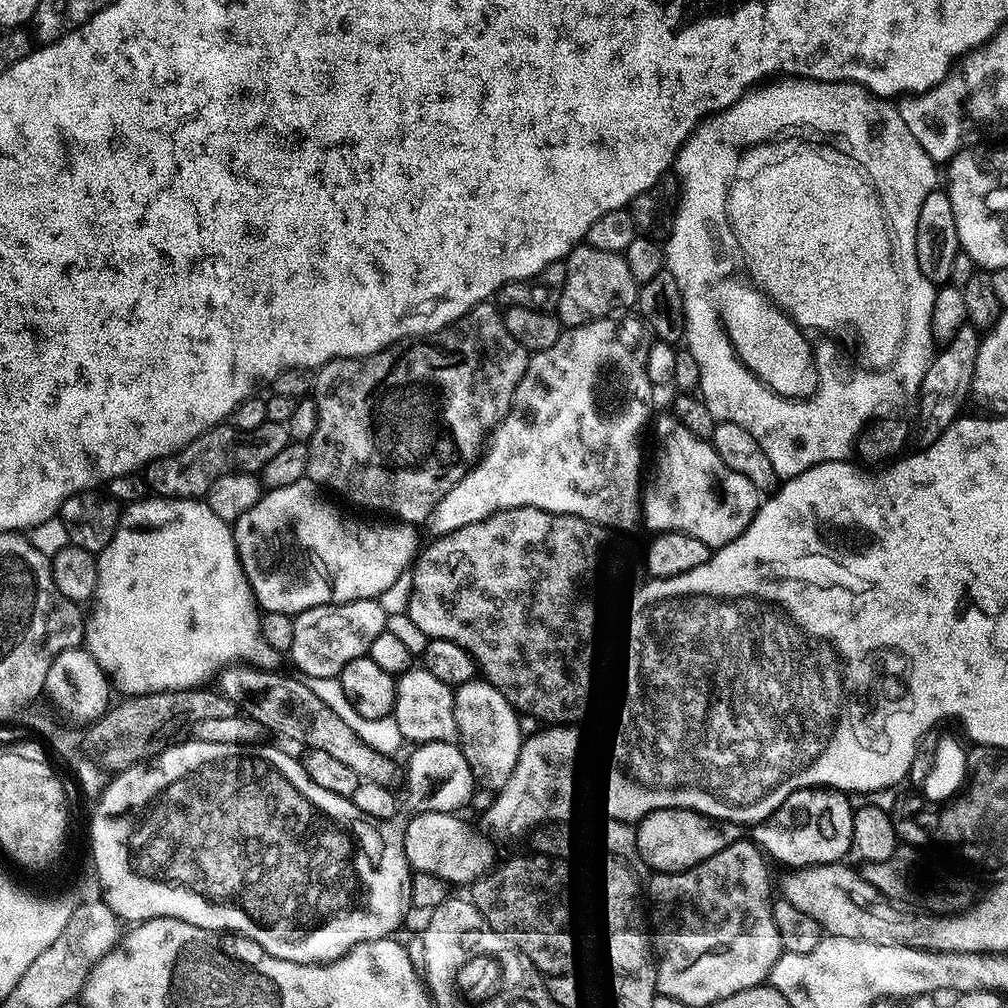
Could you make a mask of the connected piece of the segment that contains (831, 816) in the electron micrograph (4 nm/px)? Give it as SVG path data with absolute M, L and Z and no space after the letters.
M816 790L805 800L808 801L804 804L804 813L790 828L795 858L805 860L803 863L808 866L841 863L858 840L858 808L856 812L853 797L839 790Z

